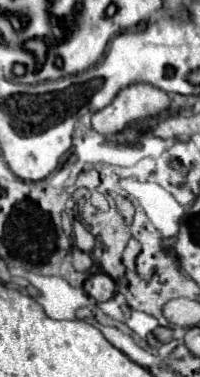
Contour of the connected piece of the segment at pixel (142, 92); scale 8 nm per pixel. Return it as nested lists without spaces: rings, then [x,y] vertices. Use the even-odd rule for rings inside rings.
[[[132,83],[124,87],[110,105],[92,113],[92,127],[102,133],[118,133],[126,125],[158,115],[170,107],[170,95],[150,83]]]

